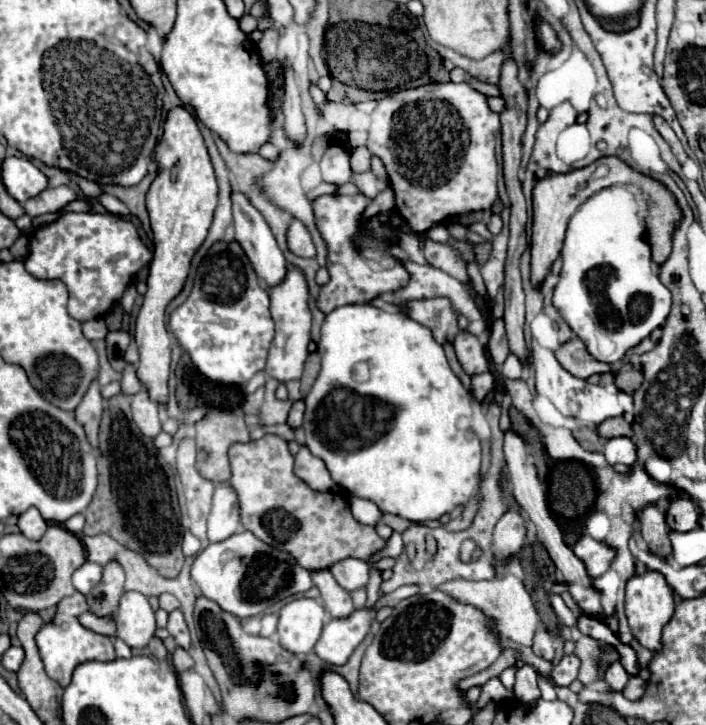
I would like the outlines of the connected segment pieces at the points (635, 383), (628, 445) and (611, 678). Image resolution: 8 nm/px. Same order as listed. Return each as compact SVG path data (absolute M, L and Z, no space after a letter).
M626 367L626 369L618 371L614 377L614 385L624 393L634 393L642 381L644 381L642 371L638 371L634 367Z
M616 437L608 439L604 447L604 457L608 465L628 465L632 467L636 463L636 445L628 437Z
M620 661L612 663L612 665L606 669L606 683L608 683L614 691L622 691L622 689L626 687L628 679L630 679L630 675L626 673L626 669L622 667Z

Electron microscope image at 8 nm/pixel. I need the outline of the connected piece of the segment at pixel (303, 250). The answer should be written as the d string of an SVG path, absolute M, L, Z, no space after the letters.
M296 219L290 223L290 227L286 231L286 241L288 241L288 249L298 257L314 257L316 255L306 227Z

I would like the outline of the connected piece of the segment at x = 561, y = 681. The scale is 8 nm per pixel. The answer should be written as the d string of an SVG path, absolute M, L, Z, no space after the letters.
M564 655L562 661L558 665L554 665L548 675L542 675L542 677L546 677L554 685L560 685L560 687L564 685L566 687L566 685L570 685L576 679L578 667L580 667L580 659L578 657Z

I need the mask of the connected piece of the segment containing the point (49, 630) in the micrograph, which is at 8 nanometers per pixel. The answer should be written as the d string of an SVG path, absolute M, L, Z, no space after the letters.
M74 593L70 595L68 599L62 599L58 603L58 613L54 617L54 621L50 625L44 625L38 635L36 635L36 645L40 649L40 655L42 655L42 661L44 661L44 667L46 667L46 673L50 679L54 679L60 687L66 687L70 685L68 679L72 677L74 669L86 661L114 661L116 659L116 653L114 653L114 645L110 641L110 637L106 635L98 635L98 633L92 633L88 629L84 629L80 623L78 623L78 615L88 611L88 605L86 605L86 599L84 595L80 593Z

